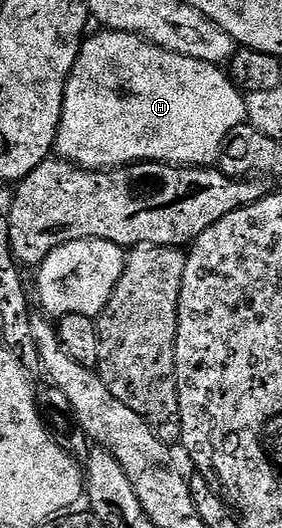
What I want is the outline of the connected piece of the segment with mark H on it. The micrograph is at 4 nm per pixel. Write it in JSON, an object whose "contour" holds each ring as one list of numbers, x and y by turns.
{"contour":[[108,28,101,31,103,32,93,37,90,35,84,39,83,45,79,50,77,62,74,63,74,68,67,79,61,122,58,124,58,134,56,136,56,153,64,160,92,170,106,170,122,167,124,164,146,163,147,161,178,164,186,167,210,167,214,165,219,156,222,155,222,147,229,130,233,130,248,121,246,97,232,83,228,73,218,65,202,62,201,59,189,58,187,55,179,55,176,52,157,47,134,32,117,31]]}

